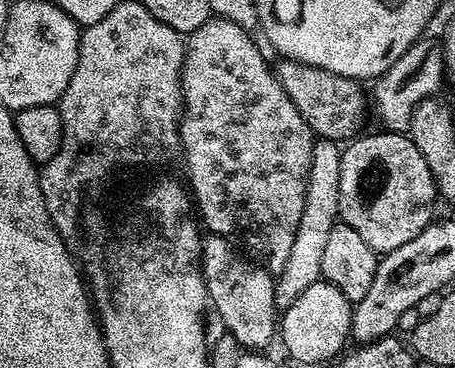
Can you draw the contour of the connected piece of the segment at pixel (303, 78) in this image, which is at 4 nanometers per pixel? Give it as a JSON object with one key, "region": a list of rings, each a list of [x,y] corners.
{"region":[[[280,59],[277,62],[274,65],[277,79],[282,83],[286,95],[290,95],[290,103],[298,107],[298,115],[306,119],[317,138],[344,143],[361,132],[360,124],[364,121],[364,113],[366,117],[366,93],[365,90],[364,93],[360,90],[363,89],[361,82],[297,61]]]}

